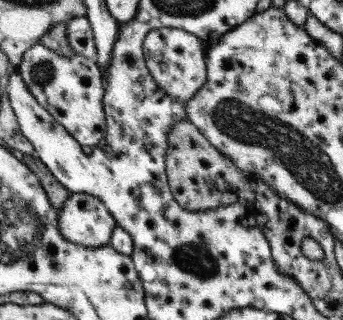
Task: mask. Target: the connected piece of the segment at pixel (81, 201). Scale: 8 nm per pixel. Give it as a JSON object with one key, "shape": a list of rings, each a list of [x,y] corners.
{"shape":[[[74,194],[60,209],[60,229],[74,244],[88,248],[110,245],[118,222],[104,201],[90,194]]]}

